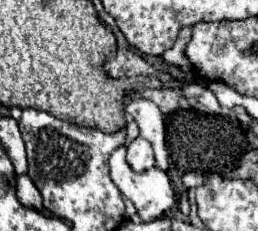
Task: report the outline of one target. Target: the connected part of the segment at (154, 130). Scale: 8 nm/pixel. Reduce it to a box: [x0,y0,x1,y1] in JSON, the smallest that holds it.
[126,99,168,171]

